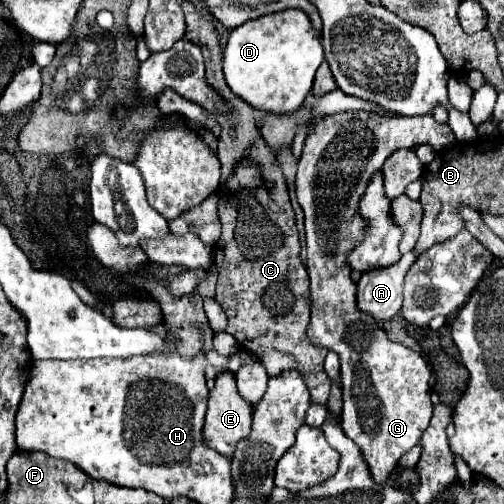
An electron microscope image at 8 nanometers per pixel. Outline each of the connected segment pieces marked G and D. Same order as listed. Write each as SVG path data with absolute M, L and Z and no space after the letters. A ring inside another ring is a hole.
M438 107L432 115L406 117L406 115L378 115L368 111L346 111L322 117L312 133L306 137L304 155L298 163L296 173L296 197L304 211L306 225L306 243L308 243L308 275L310 275L310 293L312 293L312 317L308 325L308 339L318 345L334 351L340 357L340 383L344 391L344 411L342 411L342 429L358 447L368 465L370 477L376 485L384 485L392 471L398 465L398 459L418 445L424 429L432 419L432 401L430 379L432 370L423 356L402 343L394 343L386 337L384 329L376 325L376 319L356 305L356 283L350 279L348 253L362 241L366 233L366 219L358 213L358 203L366 193L366 185L360 181L370 181L376 171L380 171L386 157L402 147L418 147L422 143L434 147L436 151L448 149L456 137L446 125L448 111Z
M284 9L246 21L230 31L224 47L224 75L230 89L254 109L272 113L292 113L304 103L322 61L320 35L302 9Z

